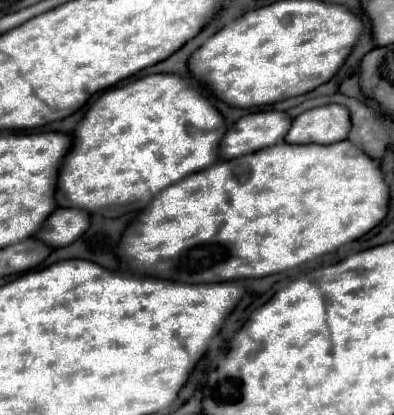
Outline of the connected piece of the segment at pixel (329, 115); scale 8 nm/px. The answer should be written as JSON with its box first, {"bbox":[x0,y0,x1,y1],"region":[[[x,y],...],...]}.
{"bbox":[285,104,349,144],"region":[[[339,104],[321,106],[299,114],[285,134],[287,144],[335,144],[349,134],[347,108]]]}

